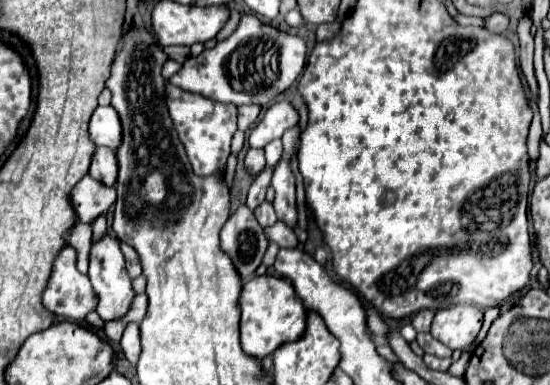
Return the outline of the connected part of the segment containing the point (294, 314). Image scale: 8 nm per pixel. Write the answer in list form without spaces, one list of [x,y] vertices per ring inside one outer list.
[[[273,275],[253,277],[243,285],[241,299],[241,345],[247,355],[263,359],[265,355],[275,353],[283,343],[301,339],[305,331],[305,305],[297,297],[291,281]]]

